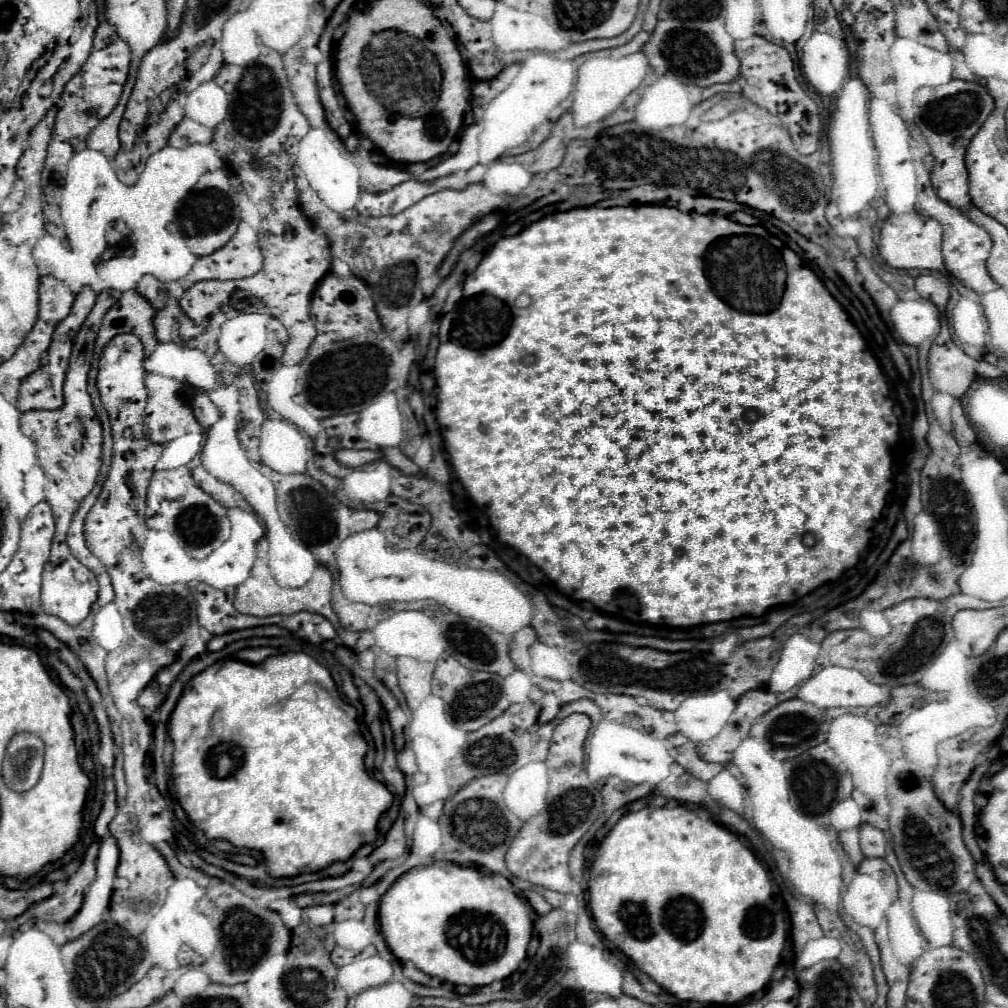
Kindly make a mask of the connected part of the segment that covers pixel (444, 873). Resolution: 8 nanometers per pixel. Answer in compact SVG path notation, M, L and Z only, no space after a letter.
M436 861L426 867L414 867L410 871L406 871L404 875L400 875L394 885L382 895L380 899L380 907L378 907L378 921L380 921L380 933L386 941L386 945L390 947L392 955L406 963L414 963L416 969L420 969L422 973L430 975L430 977L438 977L442 981L448 981L448 983L454 983L454 985L468 985L468 987L474 987L474 985L490 985L492 981L500 981L500 979L506 979L510 977L518 965L526 959L526 949L528 949L528 943L532 939L532 919L530 919L530 913L528 913L528 903L518 897L512 889L502 889L502 876L489 873L485 869L478 865L458 866L453 862Z

